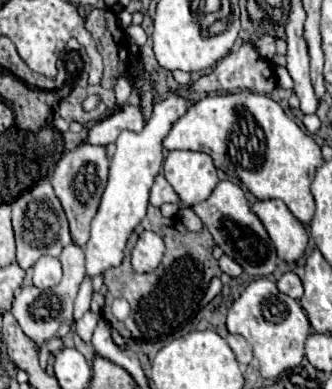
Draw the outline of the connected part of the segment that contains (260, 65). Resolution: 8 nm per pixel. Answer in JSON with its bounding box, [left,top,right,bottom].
[191,44,275,94]

